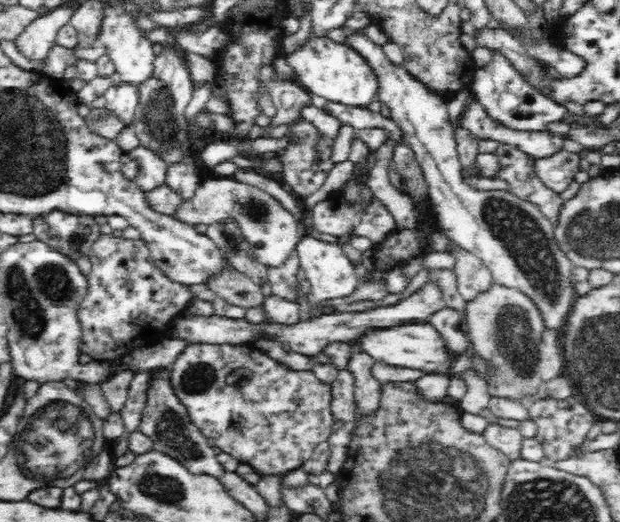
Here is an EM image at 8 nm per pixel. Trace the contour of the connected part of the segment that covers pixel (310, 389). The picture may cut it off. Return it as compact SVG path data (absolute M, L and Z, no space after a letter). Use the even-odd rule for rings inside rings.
M225 342L225 343L187 343L183 345L181 353L177 354L175 361L170 368L170 382L173 386L174 393L180 399L180 402L185 406L187 415L190 417L195 427L209 439L219 439L217 446L221 448L222 452L227 452L236 458L239 462L246 463L252 466L258 473L283 473L286 474L296 468L299 468L303 461L307 461L307 457L311 455L317 443L328 440L332 434L331 423L334 417L329 412L329 399L331 399L331 392L329 392L329 384L323 384L319 381L312 370L294 371L285 366L281 362L267 356L261 349L255 348L254 343L249 342ZM227 375L235 375L238 381L227 383Z

